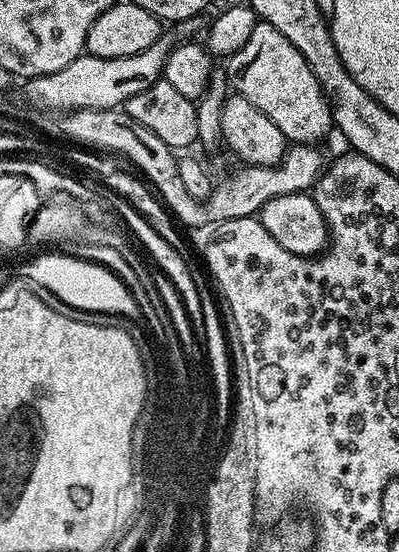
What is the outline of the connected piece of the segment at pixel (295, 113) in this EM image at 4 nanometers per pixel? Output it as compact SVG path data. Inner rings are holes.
M258 23L255 31L251 31L251 39L228 58L227 72L236 96L251 99L283 131L286 142L317 143L334 128L328 100L304 55L275 27Z

